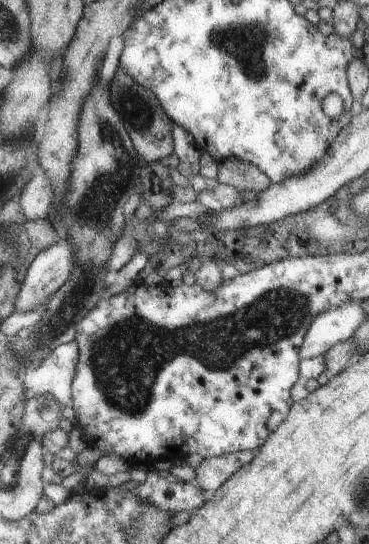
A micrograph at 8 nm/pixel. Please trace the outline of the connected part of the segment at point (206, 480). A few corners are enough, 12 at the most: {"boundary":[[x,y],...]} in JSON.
{"boundary":[[238,450],[202,458],[195,465],[194,483],[214,491],[255,450]]}

